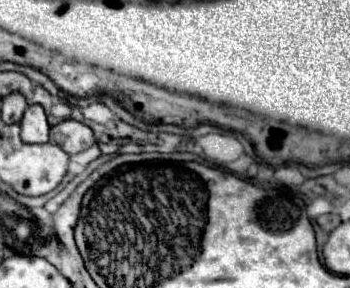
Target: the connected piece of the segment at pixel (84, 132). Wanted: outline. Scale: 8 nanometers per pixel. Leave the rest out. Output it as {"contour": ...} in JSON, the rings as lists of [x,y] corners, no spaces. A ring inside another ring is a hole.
{"contour":[[[66,119],[50,129],[50,143],[66,151],[68,155],[76,155],[94,145],[94,133],[88,125],[74,119]]]}

